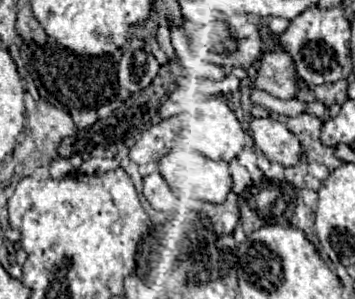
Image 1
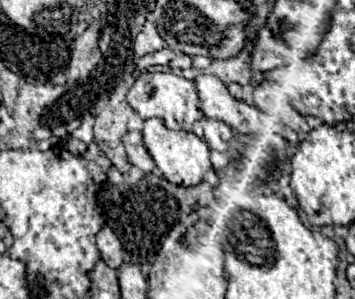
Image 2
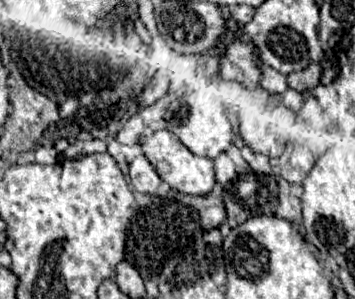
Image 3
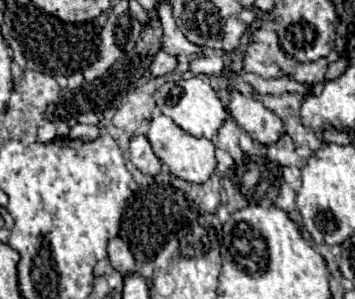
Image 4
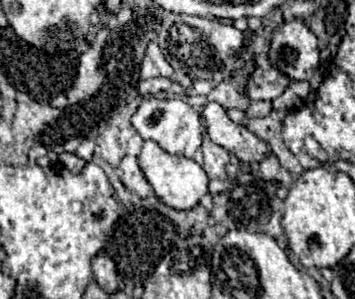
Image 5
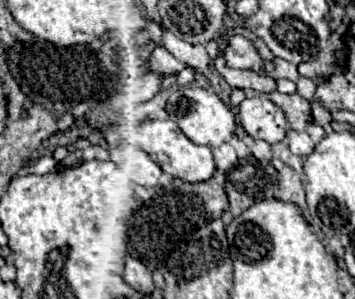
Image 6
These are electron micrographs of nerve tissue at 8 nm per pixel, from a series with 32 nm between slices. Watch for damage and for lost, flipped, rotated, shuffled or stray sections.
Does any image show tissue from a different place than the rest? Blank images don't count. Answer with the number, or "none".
none

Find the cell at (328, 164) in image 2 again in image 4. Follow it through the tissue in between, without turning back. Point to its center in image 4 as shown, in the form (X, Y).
(339, 195)

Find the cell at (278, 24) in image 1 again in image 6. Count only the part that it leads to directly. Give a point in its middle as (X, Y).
(247, 7)

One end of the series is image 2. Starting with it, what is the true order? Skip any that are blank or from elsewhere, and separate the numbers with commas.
2, 5, 4, 1, 3, 6

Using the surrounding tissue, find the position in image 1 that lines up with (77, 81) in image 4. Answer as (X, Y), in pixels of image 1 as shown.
(92, 116)

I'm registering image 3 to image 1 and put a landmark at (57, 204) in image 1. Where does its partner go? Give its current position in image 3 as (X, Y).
(45, 188)

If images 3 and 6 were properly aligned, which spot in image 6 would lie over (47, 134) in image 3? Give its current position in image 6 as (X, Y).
(47, 143)

